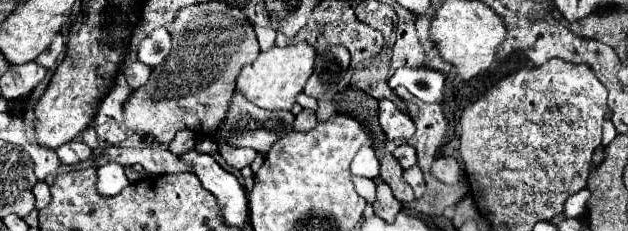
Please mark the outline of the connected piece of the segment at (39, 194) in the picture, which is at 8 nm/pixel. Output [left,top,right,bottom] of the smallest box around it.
[34,182,50,210]

